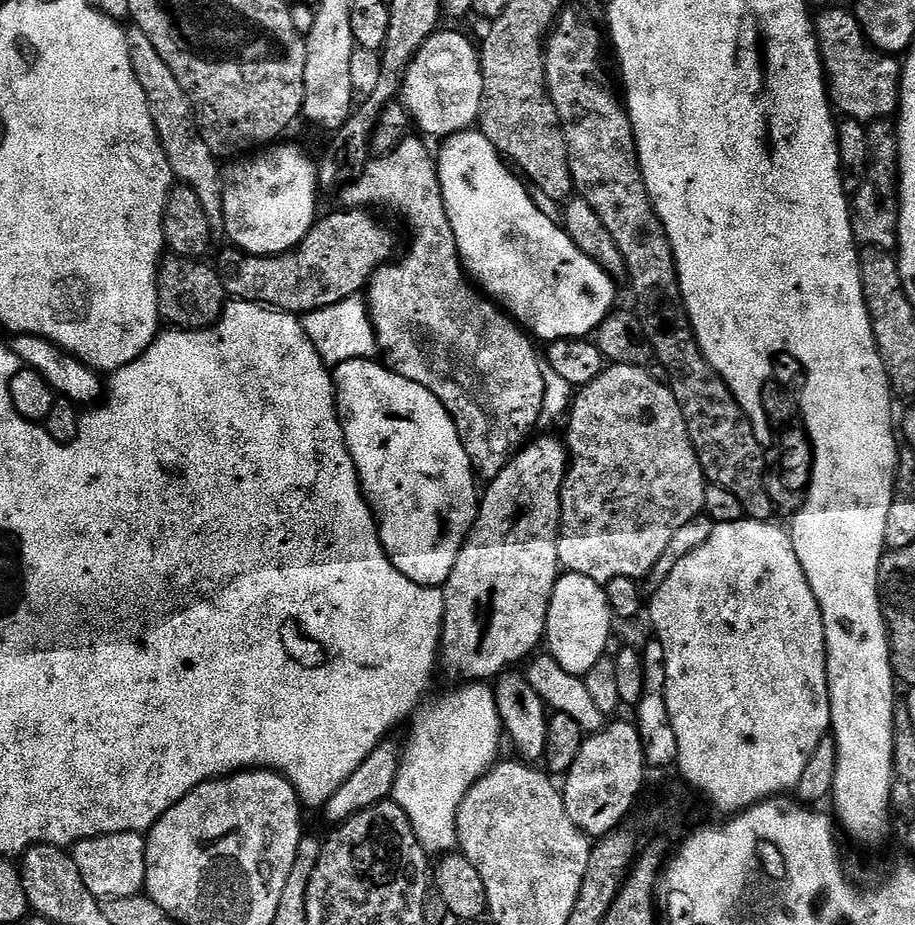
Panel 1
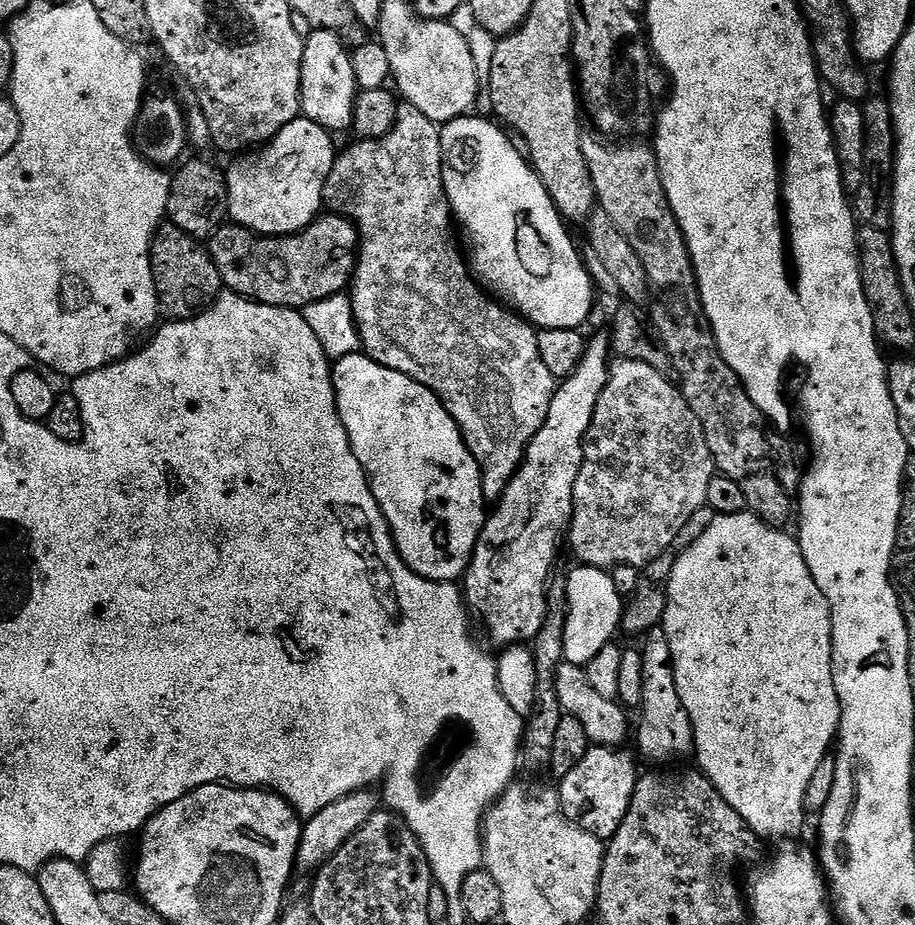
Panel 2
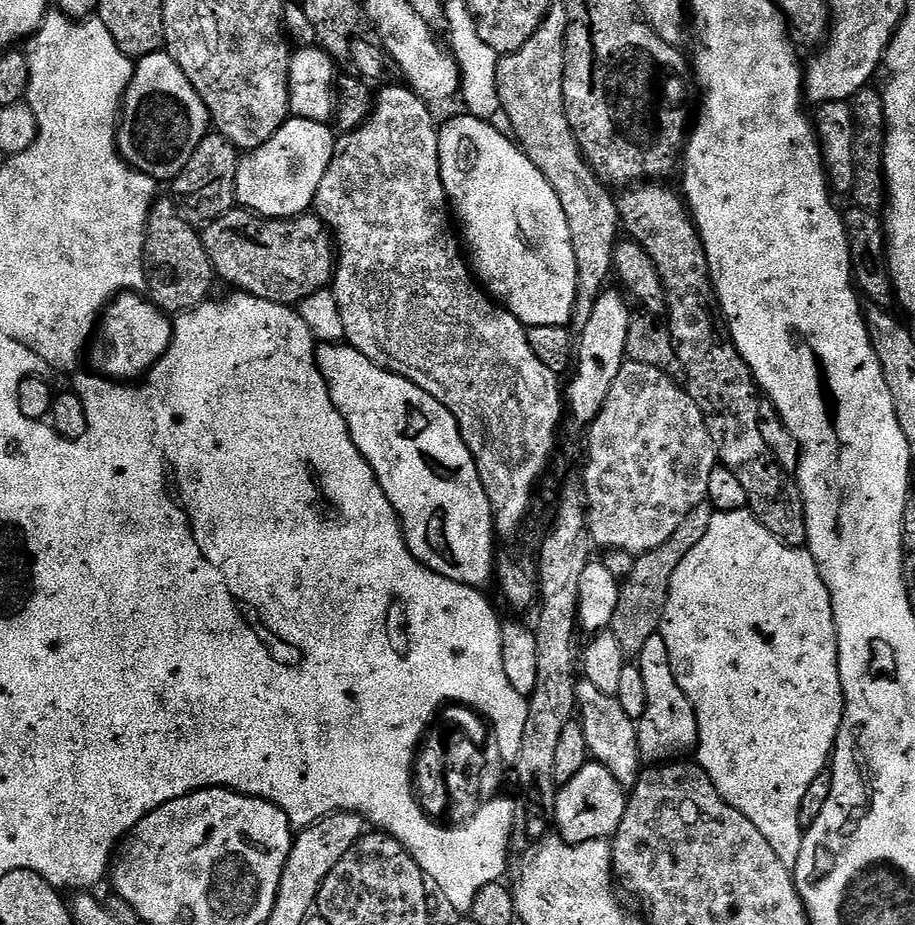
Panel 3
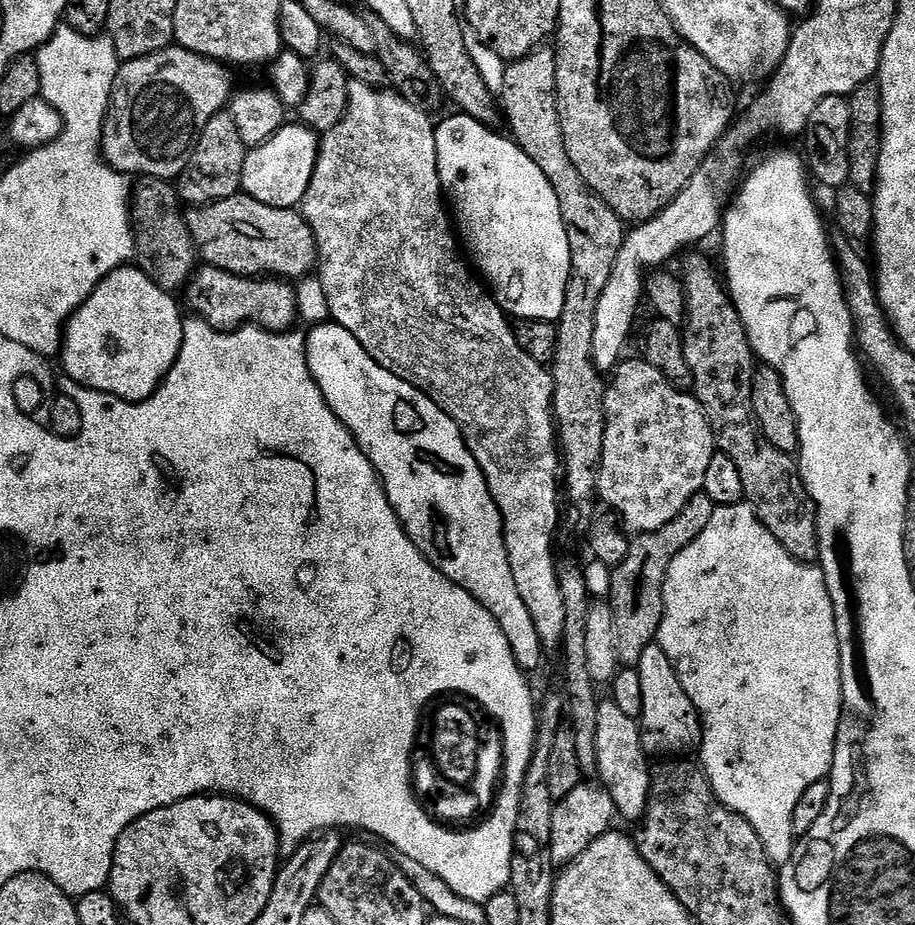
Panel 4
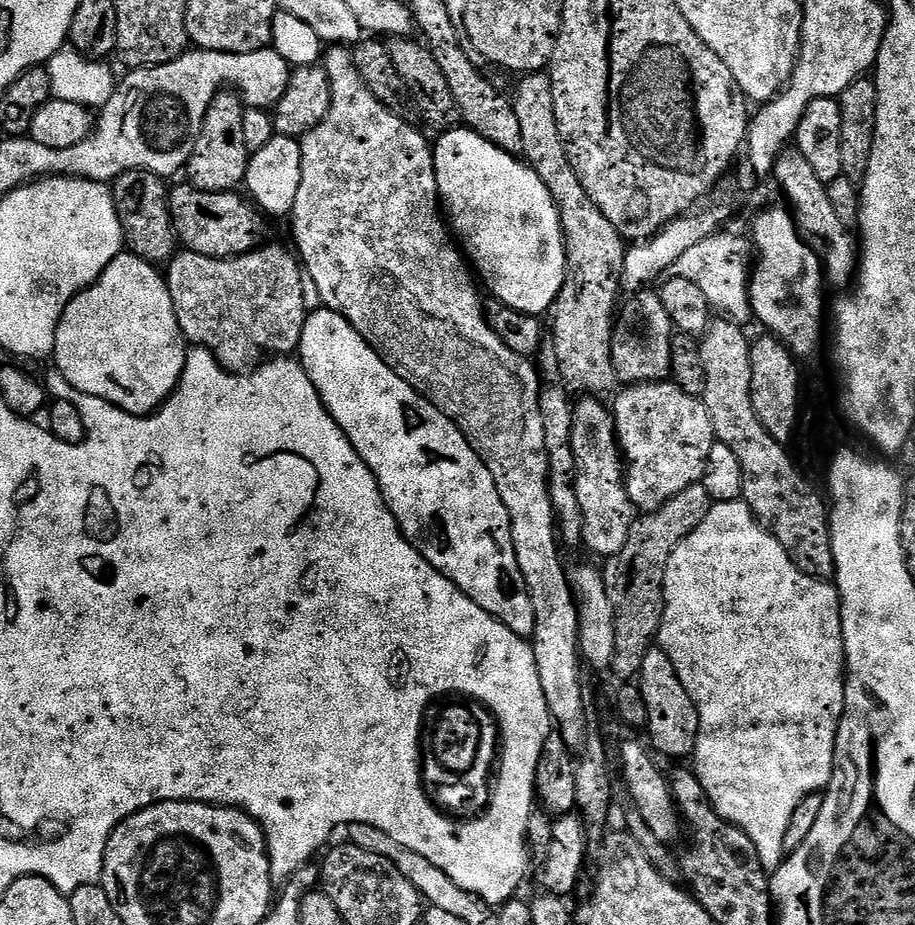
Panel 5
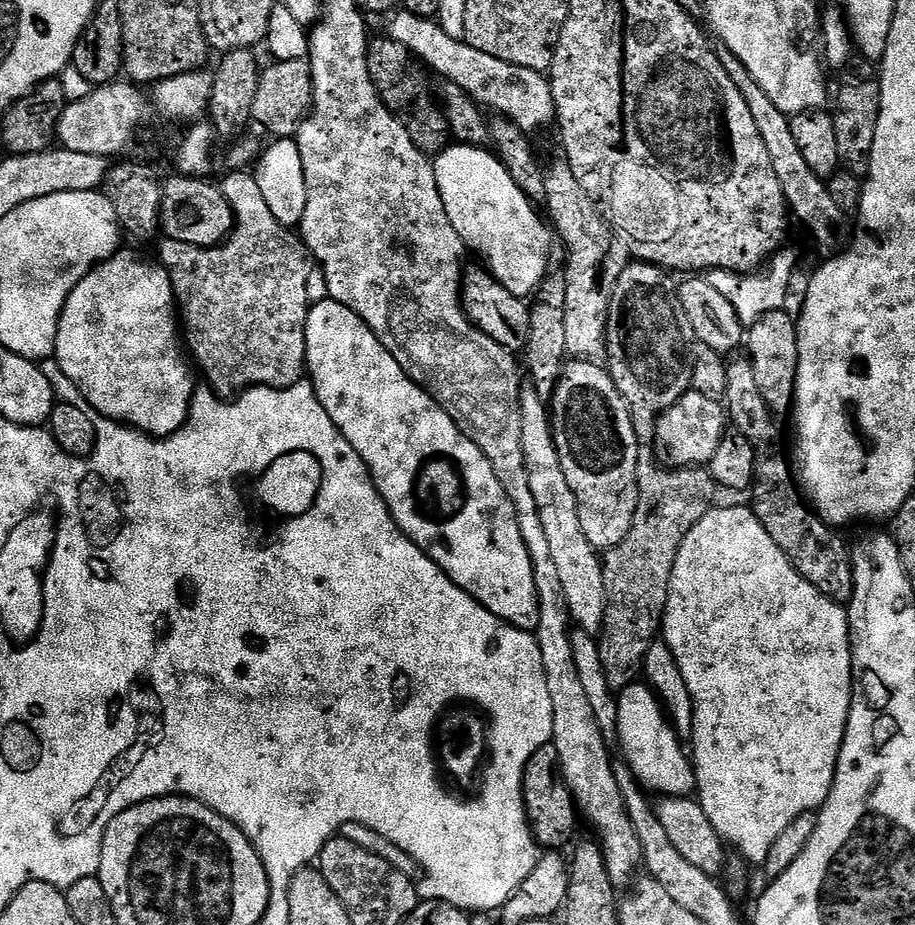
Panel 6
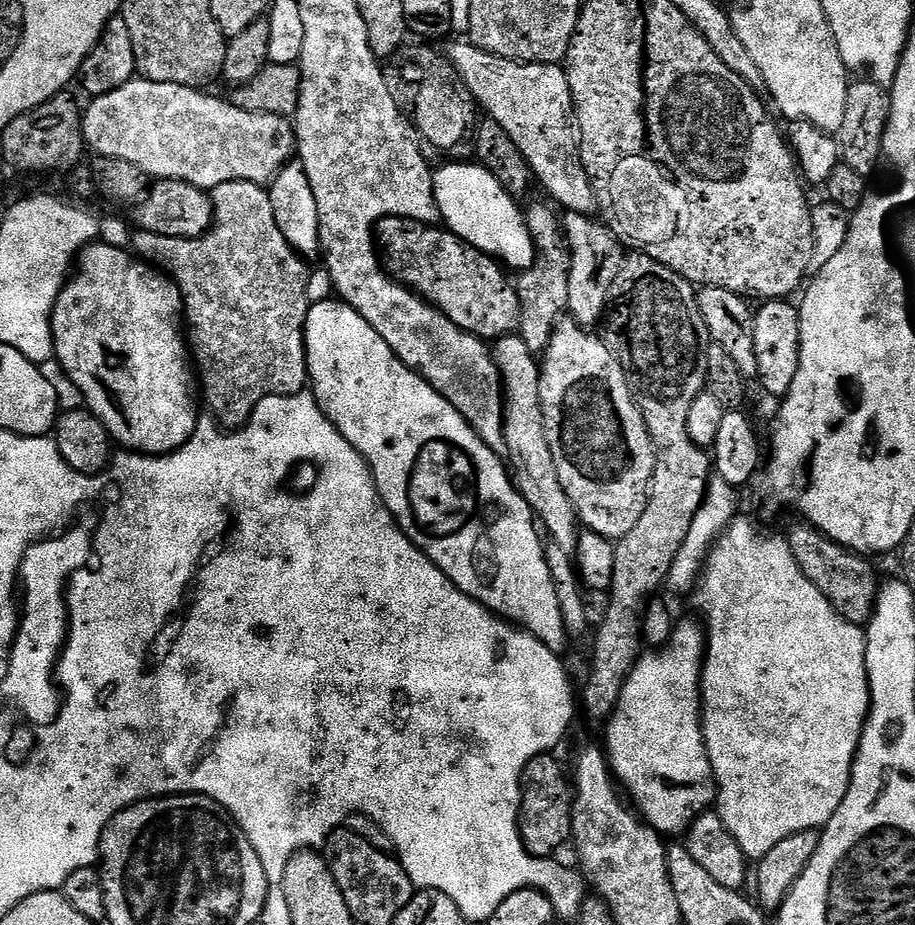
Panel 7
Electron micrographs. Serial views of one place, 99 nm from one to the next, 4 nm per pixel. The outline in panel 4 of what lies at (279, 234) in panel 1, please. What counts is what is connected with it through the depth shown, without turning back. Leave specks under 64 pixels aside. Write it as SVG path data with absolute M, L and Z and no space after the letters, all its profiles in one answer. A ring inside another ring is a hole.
M299 122L285 123L266 142L247 153L241 180L243 195L258 198L258 202L266 202L266 206L275 208L303 205L310 178L314 178L314 166L319 153L320 136L317 133Z

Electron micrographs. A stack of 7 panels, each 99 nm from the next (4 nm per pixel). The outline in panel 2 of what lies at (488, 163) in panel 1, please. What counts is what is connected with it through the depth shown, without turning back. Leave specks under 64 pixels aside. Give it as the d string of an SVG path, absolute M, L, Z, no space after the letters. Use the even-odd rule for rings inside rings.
M477 114L459 116L456 120L452 120L449 124L443 125L443 127L440 128L444 189L448 195L448 204L452 207L455 223L459 225L461 229L464 227L465 230L468 231L468 240L472 243L470 271L481 288L487 290L489 293L495 294L509 309L511 309L511 311L519 314L537 329L580 328L581 325L583 325L583 320L592 312L592 280L588 277L588 272L584 269L583 262L580 261L580 252L576 249L575 242L568 237L567 230L569 231L569 229L566 227L559 210L554 206L554 202L550 198L546 186L541 182L538 178L538 174L532 168L531 163L525 159L519 147L516 149L515 146L512 145L513 137L509 135L499 123L493 122L491 119L489 119L490 121L483 120L482 117L476 115Z

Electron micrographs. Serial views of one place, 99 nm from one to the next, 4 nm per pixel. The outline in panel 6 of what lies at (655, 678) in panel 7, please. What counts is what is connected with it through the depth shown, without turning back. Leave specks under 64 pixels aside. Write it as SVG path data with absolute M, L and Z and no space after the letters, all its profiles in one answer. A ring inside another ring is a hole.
M637 682L618 692L619 751L630 770L649 793L657 797L691 797L696 792L696 769L659 697L647 683Z

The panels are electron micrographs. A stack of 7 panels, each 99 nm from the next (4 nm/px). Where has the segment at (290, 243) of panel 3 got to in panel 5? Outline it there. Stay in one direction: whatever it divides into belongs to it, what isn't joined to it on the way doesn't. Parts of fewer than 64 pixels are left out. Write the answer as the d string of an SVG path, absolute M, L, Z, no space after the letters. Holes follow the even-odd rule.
M182 182L177 188L173 187L170 192L172 224L176 228L179 243L189 252L197 252L210 258L241 256L261 247L265 239L265 217L239 194L236 190L207 192L192 187L188 182Z

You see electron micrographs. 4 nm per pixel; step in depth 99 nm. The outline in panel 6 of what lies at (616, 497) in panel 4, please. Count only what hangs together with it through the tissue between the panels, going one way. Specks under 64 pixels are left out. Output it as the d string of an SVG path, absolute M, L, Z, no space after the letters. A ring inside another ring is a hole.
M689 391L674 406L660 413L656 422L655 447L662 453L669 465L678 468L695 468L711 465L714 453L718 450L718 442L726 435L726 408L714 398L705 398L703 394Z

